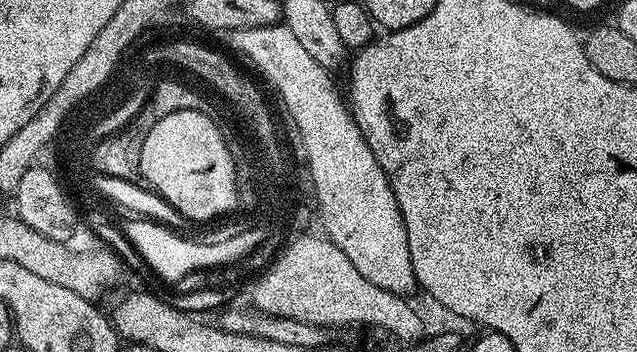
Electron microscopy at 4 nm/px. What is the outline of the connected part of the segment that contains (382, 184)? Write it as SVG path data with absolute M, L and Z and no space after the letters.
M282 22L245 28L244 31L234 32L233 39L236 49L244 51L251 58L252 65L268 79L263 78L291 114L300 131L312 185L315 187L317 211L323 214L323 227L327 230L324 232L335 242L337 249L341 249L345 257L357 265L357 273L361 273L361 277L369 277L373 285L381 285L381 289L394 295L410 296L410 291L416 290L417 284L413 261L409 257L409 237L405 233L405 221L401 217L397 197L389 185L387 173L381 169L377 157L373 157L373 149L369 149L357 121L351 116L351 108L345 102L340 88L338 91L331 81L332 72L313 61L313 56Z

